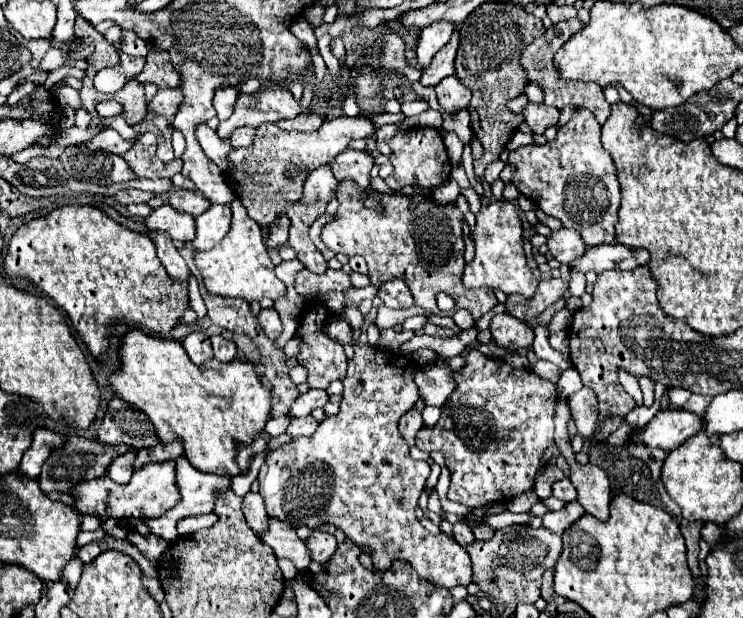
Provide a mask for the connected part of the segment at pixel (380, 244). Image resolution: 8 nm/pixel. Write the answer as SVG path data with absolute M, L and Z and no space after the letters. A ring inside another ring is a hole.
M343 179L337 185L337 201L339 201L339 211L335 219L323 227L321 239L335 253L343 253L347 257L361 255L367 261L373 285L383 285L393 277L401 277L409 285L415 305L435 315L443 315L443 311L439 311L435 303L435 295L439 291L445 291L455 299L455 311L467 309L475 321L497 305L491 287L465 289L461 283L461 275L465 269L463 215L413 217L411 211L395 211L395 191L389 195L389 193L379 193L371 187L361 189L353 179ZM365 197L375 199L375 203L381 205L383 213L369 209L363 203Z

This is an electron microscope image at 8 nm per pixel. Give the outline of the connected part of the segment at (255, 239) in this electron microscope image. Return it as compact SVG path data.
M239 199L231 203L231 213L233 217L229 233L211 251L195 251L195 265L205 281L207 291L223 297L241 297L249 303L261 301L263 297L281 297L285 293L285 285L275 275L275 265L267 255L259 223L249 217Z

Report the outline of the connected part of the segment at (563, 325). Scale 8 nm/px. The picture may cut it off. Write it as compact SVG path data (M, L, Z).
M561 309L557 315L553 315L551 323L547 325L549 335L553 335L553 333L557 333L557 331L569 331L571 319L573 319L573 315L571 315L567 309Z

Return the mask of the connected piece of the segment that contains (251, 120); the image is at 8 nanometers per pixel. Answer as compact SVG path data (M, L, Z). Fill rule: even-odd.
M261 87L253 95L239 97L233 115L227 121L221 121L217 127L217 135L221 139L229 139L237 127L251 125L259 127L261 123L279 123L281 119L293 119L301 113L299 101L293 99L287 87Z

